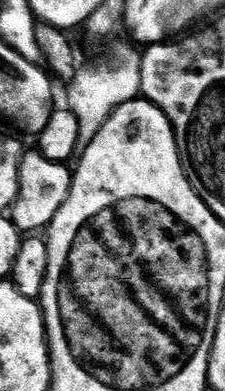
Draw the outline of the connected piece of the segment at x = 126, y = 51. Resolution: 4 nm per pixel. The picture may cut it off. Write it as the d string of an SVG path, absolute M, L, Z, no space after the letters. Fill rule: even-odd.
M123 44L107 63L99 63L87 70L82 70L71 82L67 107L75 114L80 128L77 141L76 156L82 156L89 143L96 137L97 132L112 114L125 102L136 100L142 89L141 63L142 52L134 44ZM132 45L132 46L131 46ZM135 48L137 49L135 49Z

